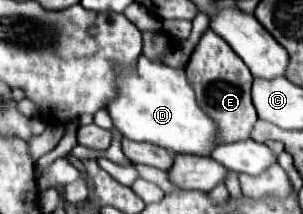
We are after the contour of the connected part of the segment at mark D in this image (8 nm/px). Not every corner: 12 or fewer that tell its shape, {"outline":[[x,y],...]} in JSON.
{"outline":[[119,68],[105,104],[131,140],[211,154],[215,124],[185,70]]}

